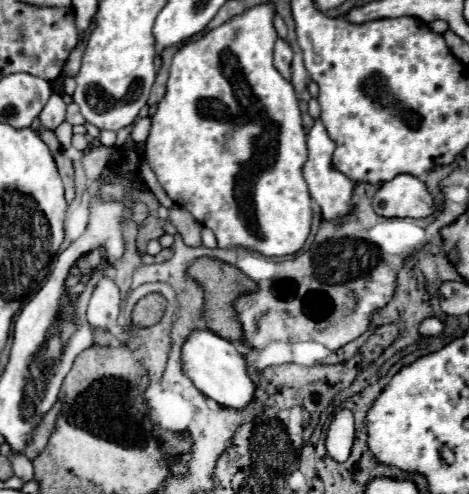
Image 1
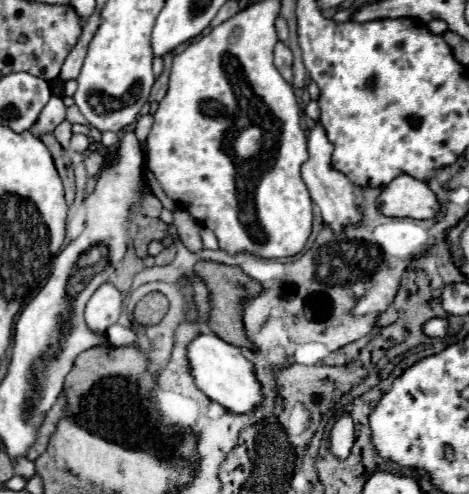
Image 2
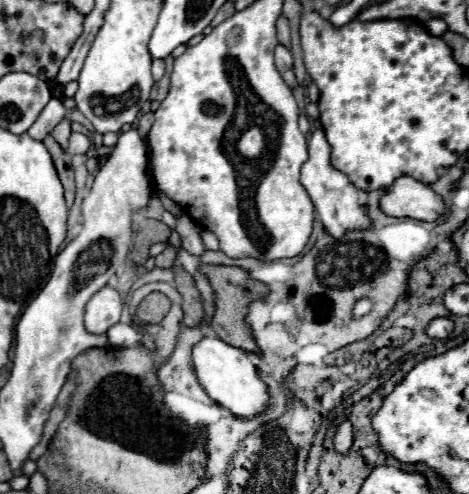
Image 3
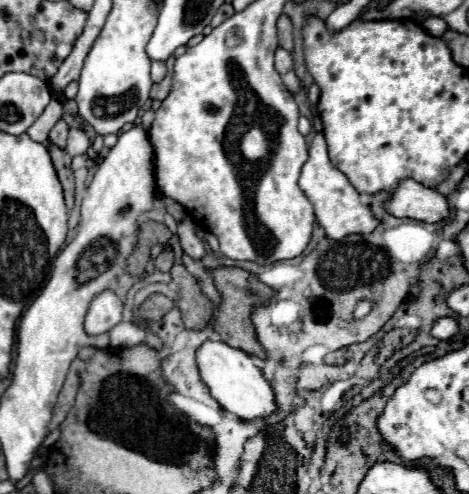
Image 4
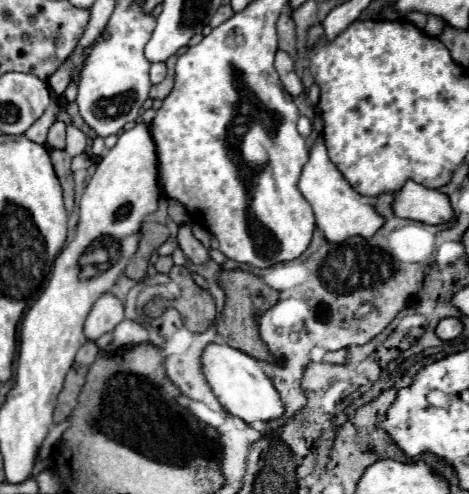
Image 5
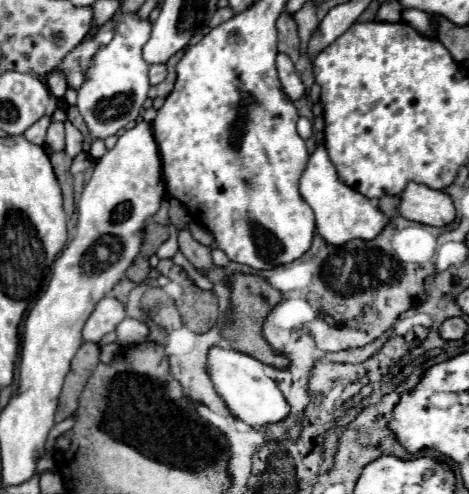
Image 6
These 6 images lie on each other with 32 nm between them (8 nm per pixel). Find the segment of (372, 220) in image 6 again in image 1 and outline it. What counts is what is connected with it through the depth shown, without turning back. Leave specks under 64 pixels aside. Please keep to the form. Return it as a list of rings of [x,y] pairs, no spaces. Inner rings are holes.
[[[320,120],[314,122],[312,130],[308,132],[308,162],[304,164],[304,180],[308,184],[310,196],[320,204],[322,208],[322,216],[326,220],[334,220],[334,218],[342,218],[352,210],[352,192],[354,192],[354,182],[350,178],[346,178],[342,172],[338,172],[332,166],[332,152],[336,148],[334,140],[328,136],[324,124]]]

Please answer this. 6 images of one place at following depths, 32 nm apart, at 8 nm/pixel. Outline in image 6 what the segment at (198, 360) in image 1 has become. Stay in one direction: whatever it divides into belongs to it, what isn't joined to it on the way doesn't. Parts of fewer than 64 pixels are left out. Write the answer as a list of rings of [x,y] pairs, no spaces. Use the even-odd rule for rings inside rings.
[[[212,346],[208,350],[208,360],[206,360],[206,370],[208,376],[214,384],[216,394],[224,400],[224,404],[228,406],[228,410],[244,420],[250,426],[264,426],[264,424],[272,424],[278,420],[284,420],[290,412],[288,402],[284,400],[282,392],[276,388],[276,382],[272,378],[266,376],[264,372],[264,364],[258,362],[256,358],[232,350],[232,348],[218,348]]]

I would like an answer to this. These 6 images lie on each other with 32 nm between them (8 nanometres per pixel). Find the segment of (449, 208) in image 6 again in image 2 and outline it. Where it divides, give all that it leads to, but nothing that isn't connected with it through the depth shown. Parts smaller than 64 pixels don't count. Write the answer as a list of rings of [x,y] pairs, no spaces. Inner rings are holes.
[[[400,174],[382,188],[380,196],[376,198],[376,208],[384,216],[426,220],[436,216],[440,204],[426,182]]]

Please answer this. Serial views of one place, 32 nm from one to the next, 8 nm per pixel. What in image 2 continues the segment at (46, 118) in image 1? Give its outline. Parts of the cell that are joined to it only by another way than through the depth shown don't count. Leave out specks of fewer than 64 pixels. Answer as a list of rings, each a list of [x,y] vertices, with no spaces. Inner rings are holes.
[[[52,96],[50,102],[44,106],[44,110],[38,116],[38,122],[32,128],[32,134],[42,136],[44,132],[52,132],[66,116],[66,106],[60,96]]]

